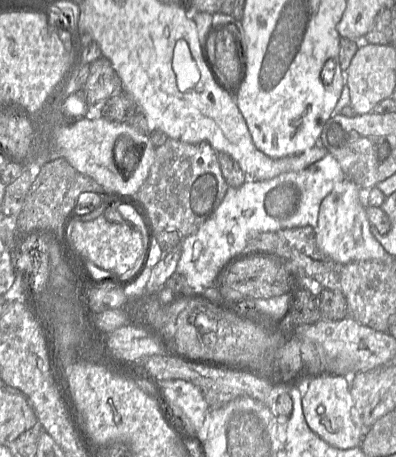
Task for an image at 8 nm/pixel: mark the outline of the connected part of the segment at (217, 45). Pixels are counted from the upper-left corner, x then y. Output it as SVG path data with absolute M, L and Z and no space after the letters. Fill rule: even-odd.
M226 30L209 32L205 49L220 79L230 89L237 89L241 84L243 72L232 35Z

